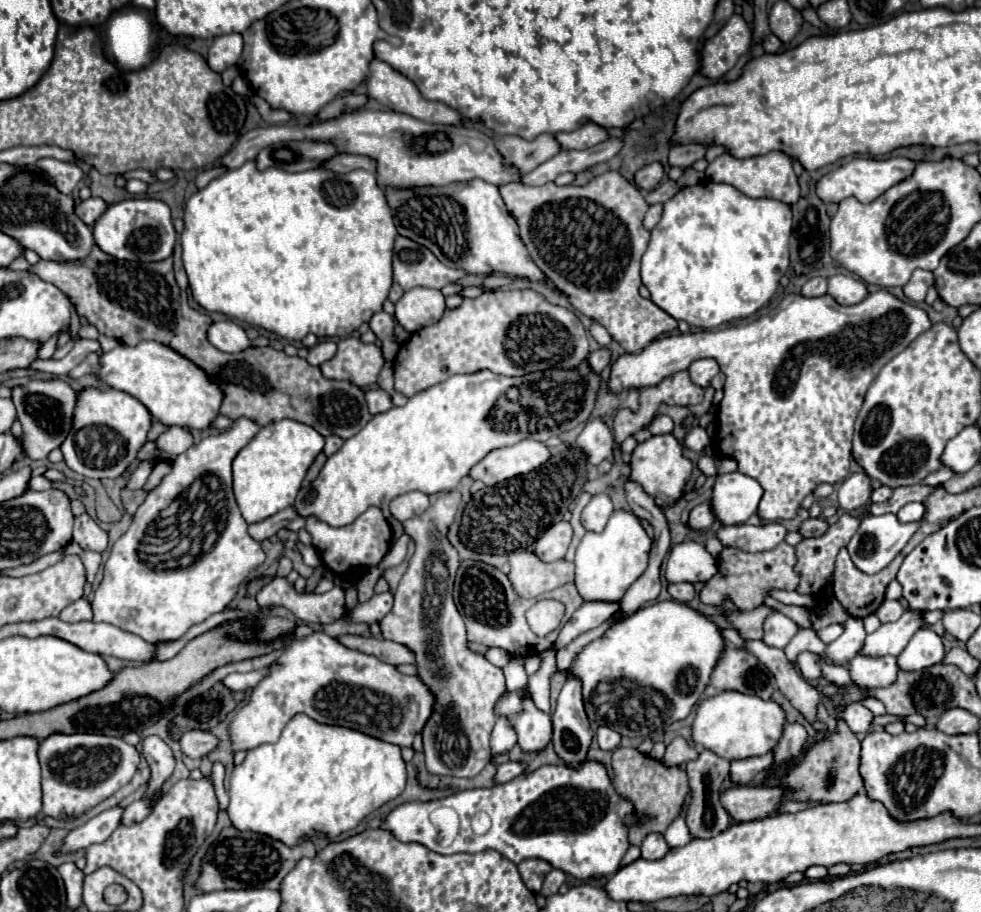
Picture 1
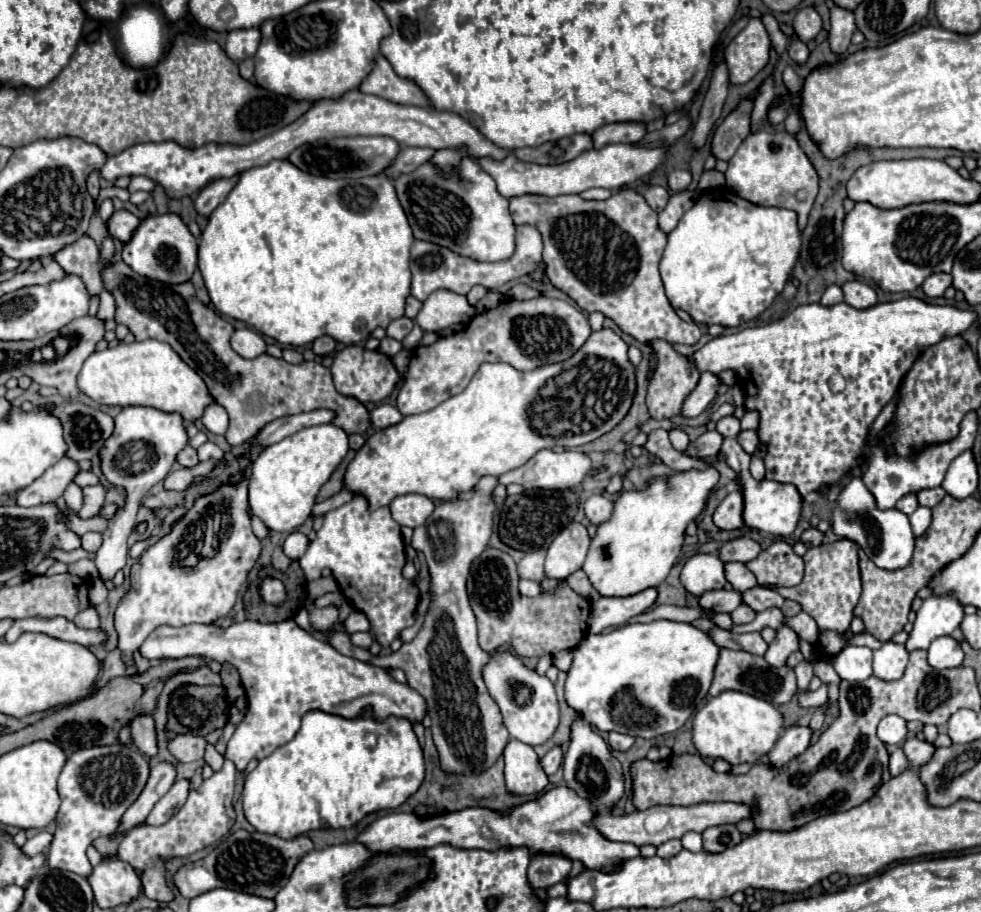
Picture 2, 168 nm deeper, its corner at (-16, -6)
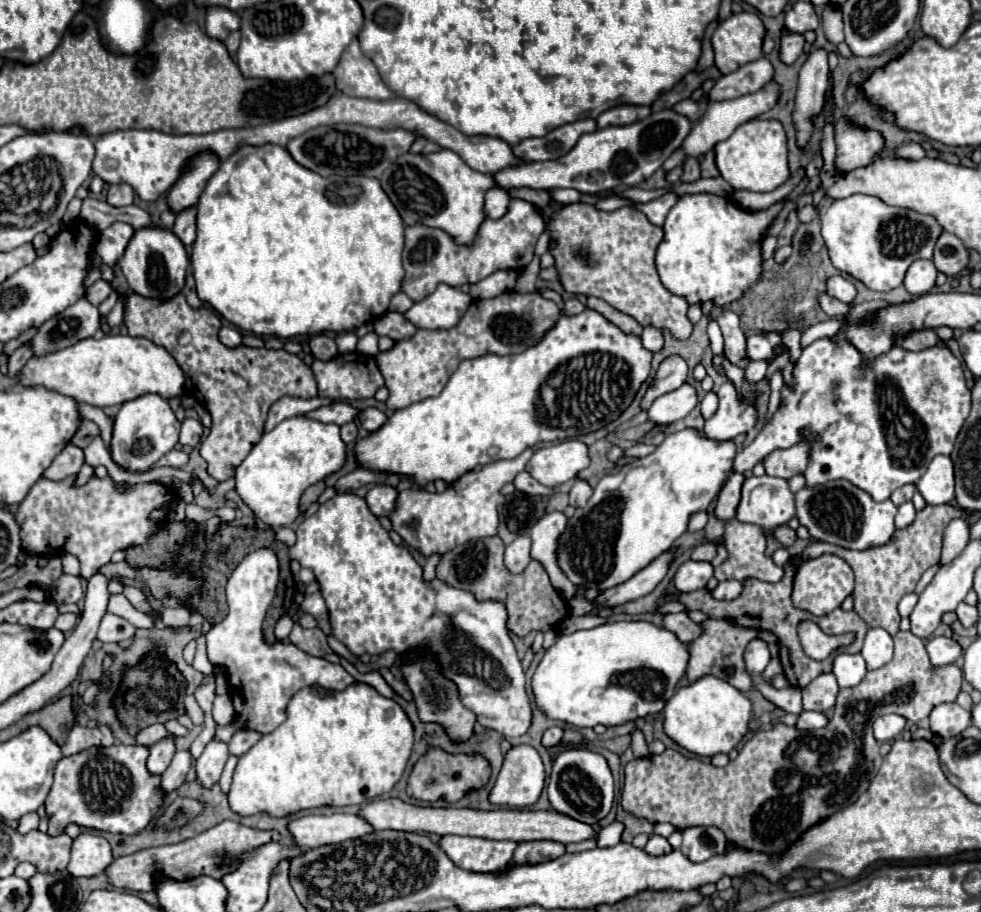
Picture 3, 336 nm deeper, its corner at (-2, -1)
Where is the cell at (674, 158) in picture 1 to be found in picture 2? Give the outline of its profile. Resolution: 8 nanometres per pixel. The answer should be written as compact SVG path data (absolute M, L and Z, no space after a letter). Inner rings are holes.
M744 100L736 112L732 112L714 132L712 154L720 160L730 160L742 140L750 134L750 112L752 102Z

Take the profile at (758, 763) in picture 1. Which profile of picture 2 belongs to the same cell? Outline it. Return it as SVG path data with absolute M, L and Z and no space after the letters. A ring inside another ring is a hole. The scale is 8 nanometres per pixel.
M790 726L782 732L782 736L776 742L776 748L772 748L768 764L774 768L782 768L792 758L800 756L812 742L814 730L810 726Z

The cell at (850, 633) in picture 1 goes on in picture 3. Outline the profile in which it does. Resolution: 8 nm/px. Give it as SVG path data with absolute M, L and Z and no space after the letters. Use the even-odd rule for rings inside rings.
M840 653L834 657L832 673L838 679L840 687L854 687L866 675L866 663L860 653Z

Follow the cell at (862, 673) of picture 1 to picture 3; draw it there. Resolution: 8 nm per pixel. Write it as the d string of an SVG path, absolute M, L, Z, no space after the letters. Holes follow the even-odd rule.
M870 629L864 639L862 657L868 665L868 671L884 667L892 659L892 637L884 629Z

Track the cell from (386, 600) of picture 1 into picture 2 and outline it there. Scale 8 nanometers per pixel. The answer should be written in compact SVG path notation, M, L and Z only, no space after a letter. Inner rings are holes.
M358 610L350 612L342 626L344 626L344 632L348 632L348 634L352 634L352 632L366 632L366 630L370 630L370 622L368 622L368 618L366 618L362 612L358 612Z

